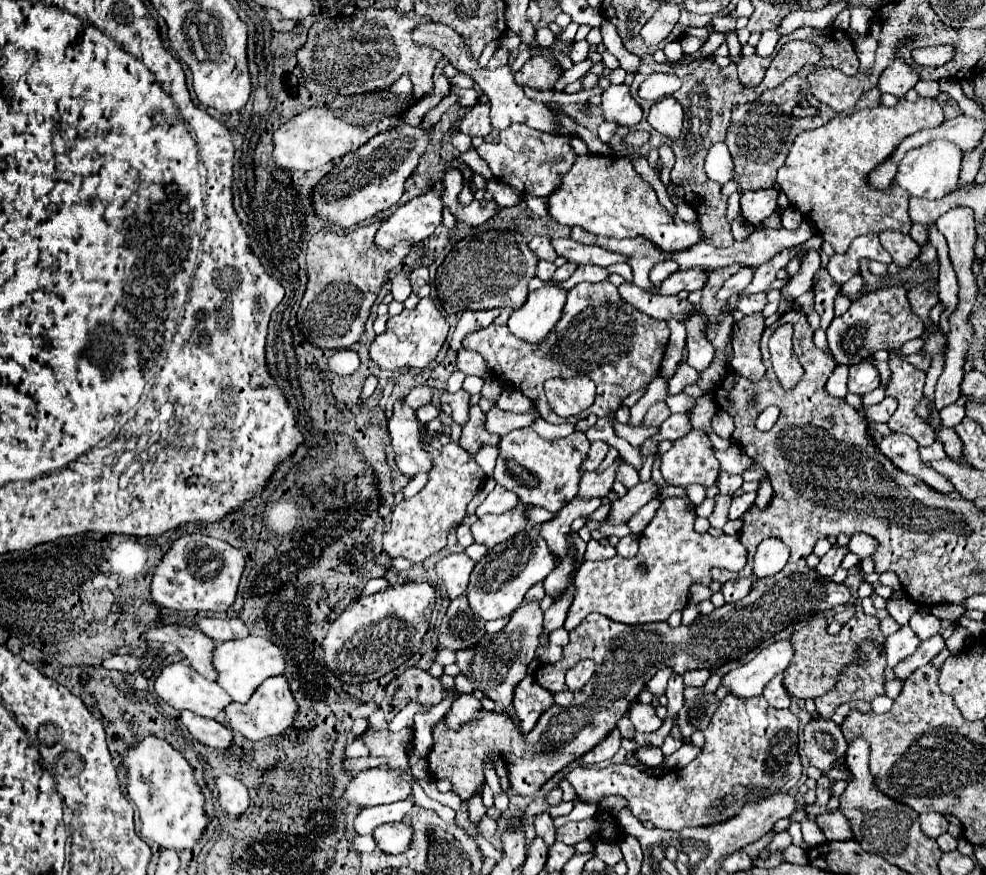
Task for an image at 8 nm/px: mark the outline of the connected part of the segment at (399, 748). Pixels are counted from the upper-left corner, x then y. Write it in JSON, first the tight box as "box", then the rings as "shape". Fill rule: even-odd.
{"box":[360,729,414,772],"shape":[[[402,729],[398,733],[390,733],[390,731],[366,731],[364,735],[360,735],[360,739],[368,745],[370,755],[376,757],[386,757],[388,765],[392,769],[398,769],[402,772],[410,772],[408,767],[408,757],[413,751],[413,743],[409,741],[414,739],[414,729]]]}

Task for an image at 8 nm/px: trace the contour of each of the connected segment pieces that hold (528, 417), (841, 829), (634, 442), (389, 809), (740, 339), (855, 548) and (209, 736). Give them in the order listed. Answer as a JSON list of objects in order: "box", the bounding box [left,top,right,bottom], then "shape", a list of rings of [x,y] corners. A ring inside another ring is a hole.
[{"box":[486,407,538,435],"shape":[[[498,407],[490,409],[486,413],[486,431],[496,433],[496,435],[506,435],[514,429],[530,427],[538,419],[538,411],[528,411],[528,413],[512,413],[512,411],[502,411]]]},{"box":[816,811,852,841],"shape":[[[834,811],[830,815],[820,815],[816,819],[818,827],[822,829],[822,833],[826,835],[828,841],[844,841],[844,839],[852,839],[852,829],[848,819],[844,817],[842,811]]]},{"box":[614,421,658,447],"shape":[[[614,421],[614,429],[616,429],[616,435],[618,437],[624,437],[632,447],[642,447],[642,443],[646,441],[646,439],[650,439],[652,435],[656,435],[658,433],[658,428],[654,427],[628,427],[628,425],[622,425],[622,423],[618,423],[618,421]]]},{"box":[354,799,414,835],"shape":[[[404,799],[398,803],[390,803],[390,805],[378,805],[378,807],[364,807],[362,813],[356,817],[354,821],[354,829],[358,835],[370,835],[376,827],[384,825],[384,823],[394,823],[394,821],[402,821],[410,809],[414,807],[414,799]]]},{"box":[730,313,766,381],"shape":[[[756,313],[734,323],[732,347],[734,359],[730,363],[732,371],[746,377],[748,381],[760,381],[766,373],[760,357],[760,337],[764,333],[764,315]]]},{"box":[848,533,878,560],"shape":[[[856,533],[850,537],[850,543],[848,543],[850,551],[856,554],[861,560],[865,557],[871,556],[876,551],[878,543],[876,539],[872,539],[869,535],[864,535],[864,533]]]},{"box":[182,711,234,749],"shape":[[[182,711],[182,723],[194,739],[212,749],[228,749],[234,745],[234,733],[216,719],[206,719],[194,715],[192,711]]]}]

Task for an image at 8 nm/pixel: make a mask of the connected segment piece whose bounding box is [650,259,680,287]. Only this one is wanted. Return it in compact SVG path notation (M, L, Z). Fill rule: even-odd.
M668 259L668 261L662 261L662 263L658 263L652 271L650 271L650 281L658 287L666 277L670 277L672 273L676 273L680 267L678 267L678 263L672 259Z

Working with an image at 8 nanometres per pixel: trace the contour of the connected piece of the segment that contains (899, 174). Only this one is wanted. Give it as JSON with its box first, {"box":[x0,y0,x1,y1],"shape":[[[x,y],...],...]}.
{"box":[896,141,962,199],"shape":[[[930,141],[922,147],[910,149],[896,171],[896,183],[906,189],[912,197],[924,197],[924,199],[940,199],[948,193],[952,193],[958,185],[958,173],[960,173],[960,161],[962,161],[962,149],[950,141]]]}

